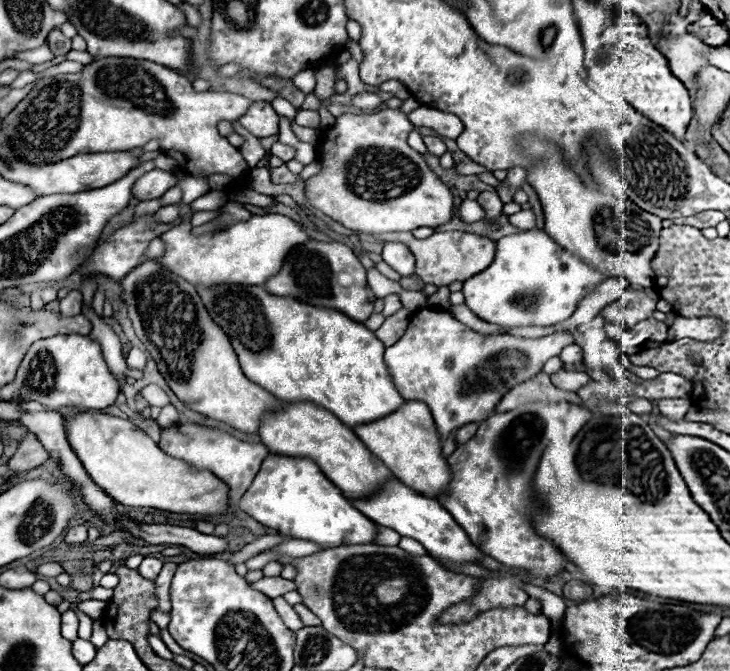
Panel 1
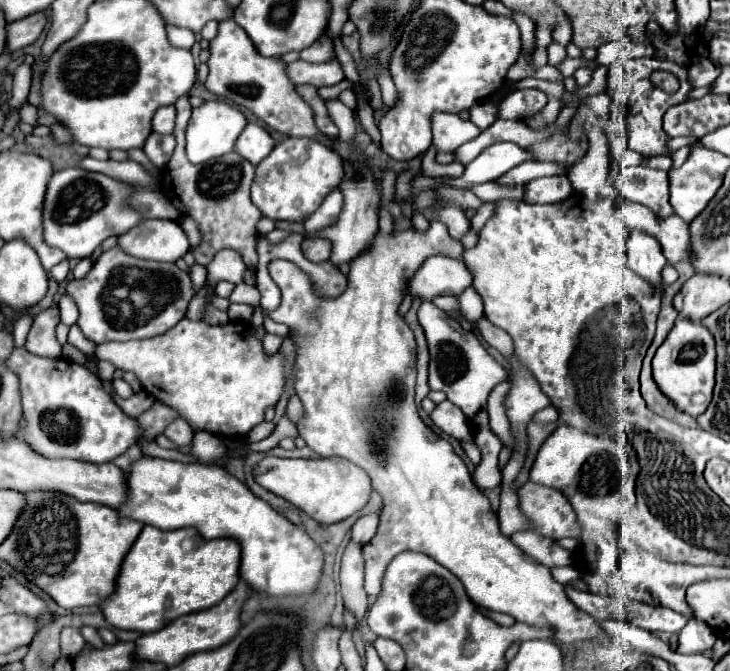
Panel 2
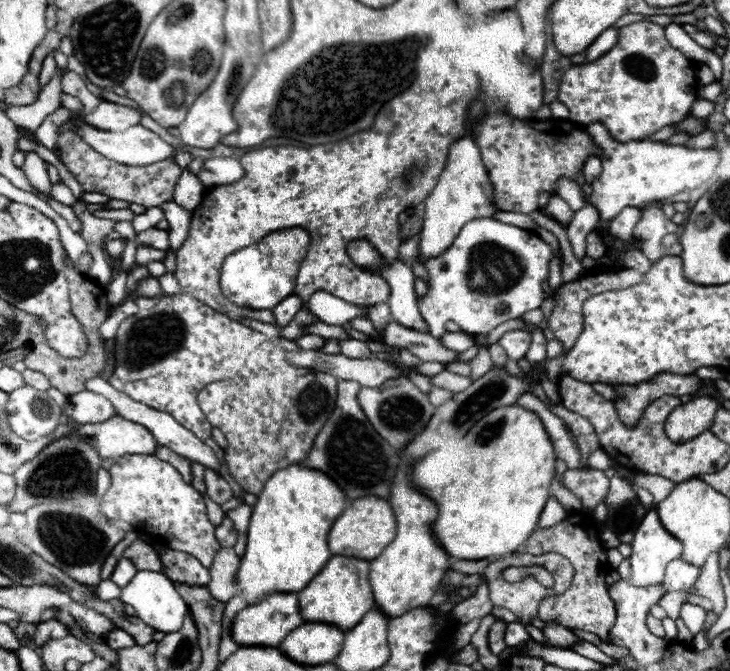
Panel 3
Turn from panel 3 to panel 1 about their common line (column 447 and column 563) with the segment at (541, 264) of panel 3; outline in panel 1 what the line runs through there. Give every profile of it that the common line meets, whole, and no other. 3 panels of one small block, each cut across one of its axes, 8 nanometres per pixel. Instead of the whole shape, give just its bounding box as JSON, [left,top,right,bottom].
[464,230,606,328]

